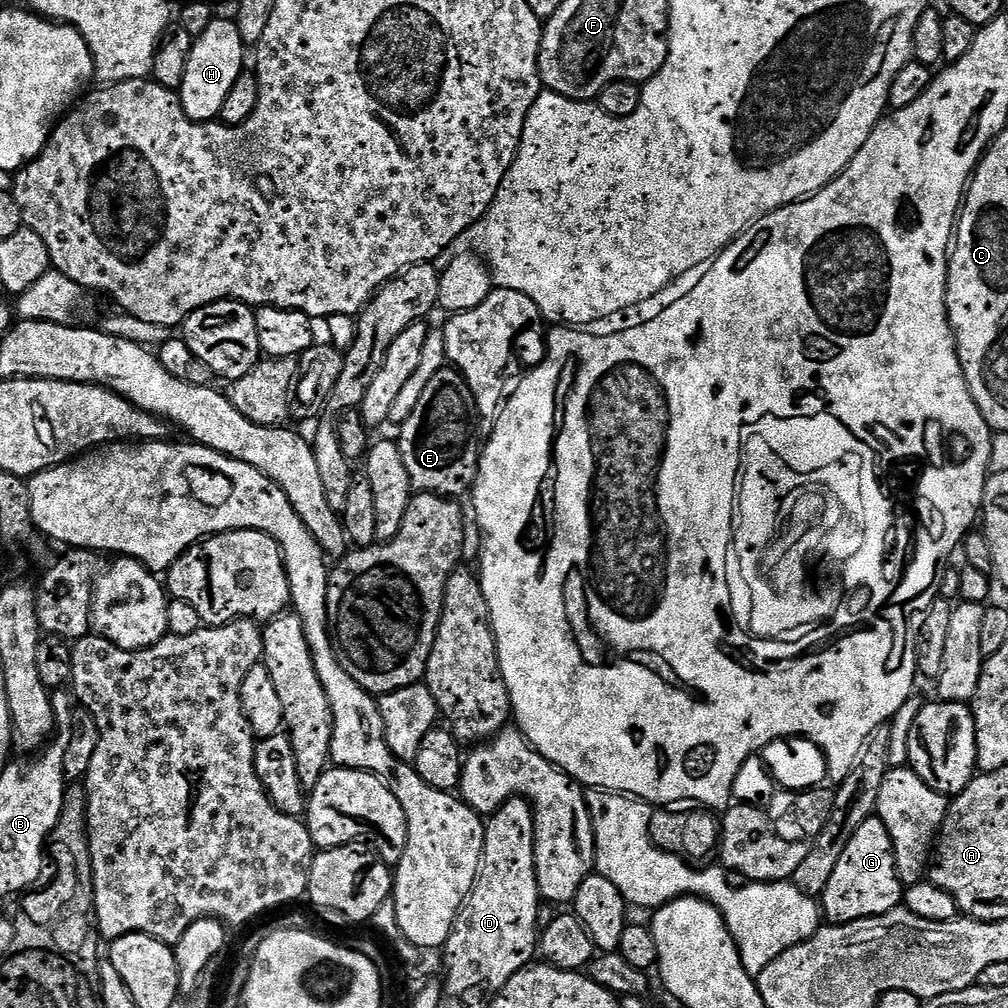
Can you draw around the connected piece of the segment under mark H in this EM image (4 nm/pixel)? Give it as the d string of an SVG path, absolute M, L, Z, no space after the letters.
M214 18L210 26L206 26L206 30L193 39L190 62L186 62L186 78L182 78L182 86L178 90L180 104L191 120L212 122L219 117L226 94L230 94L234 82L238 82L241 72L245 71L244 52L246 46L232 18Z

